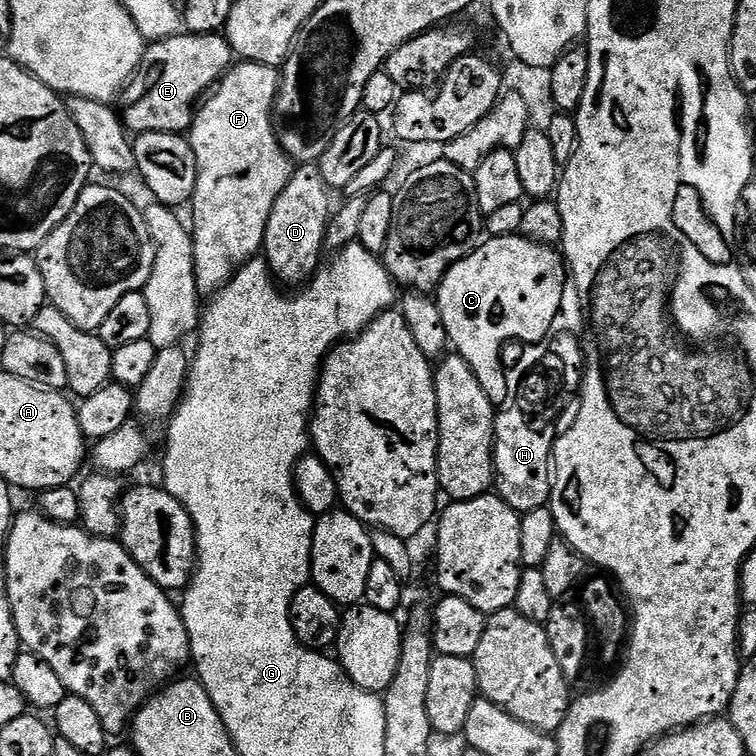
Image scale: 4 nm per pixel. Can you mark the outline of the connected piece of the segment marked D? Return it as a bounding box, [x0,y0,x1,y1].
[262,163,334,286]

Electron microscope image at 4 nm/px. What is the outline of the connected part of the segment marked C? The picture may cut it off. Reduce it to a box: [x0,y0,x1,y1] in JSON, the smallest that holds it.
[434,234,590,406]

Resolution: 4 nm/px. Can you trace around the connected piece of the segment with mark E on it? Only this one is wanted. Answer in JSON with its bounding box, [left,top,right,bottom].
[122,34,233,134]

